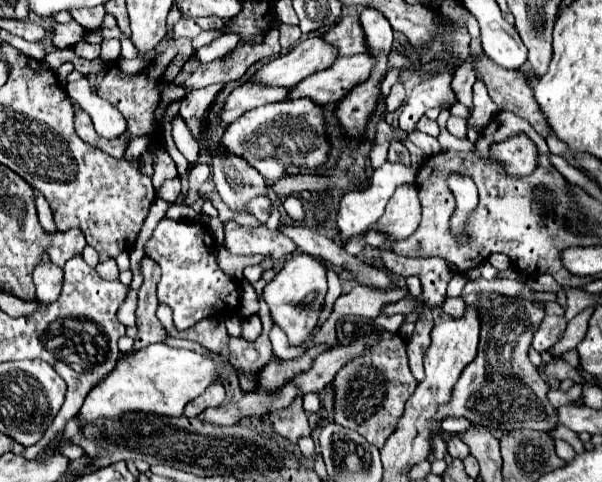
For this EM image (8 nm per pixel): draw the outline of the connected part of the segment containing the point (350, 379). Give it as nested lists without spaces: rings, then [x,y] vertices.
[[[382,333],[378,345],[370,347],[362,357],[350,361],[334,377],[336,387],[336,423],[358,431],[368,443],[378,449],[384,447],[390,433],[394,433],[398,419],[404,413],[404,405],[414,393],[418,381],[414,379],[406,361],[406,343],[398,333]]]

